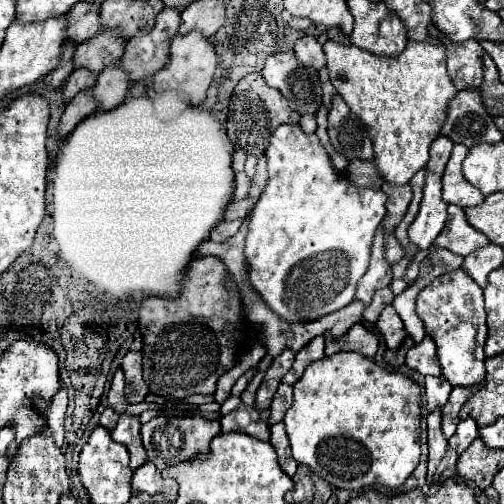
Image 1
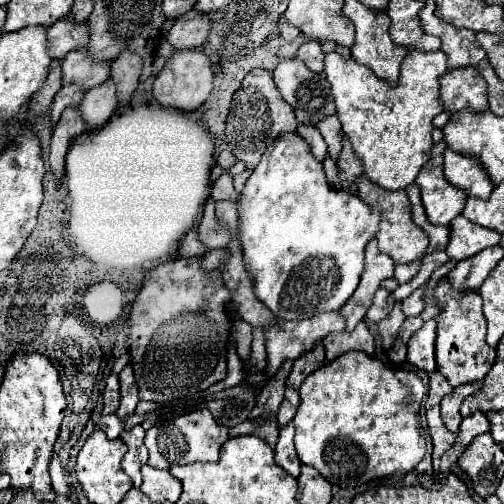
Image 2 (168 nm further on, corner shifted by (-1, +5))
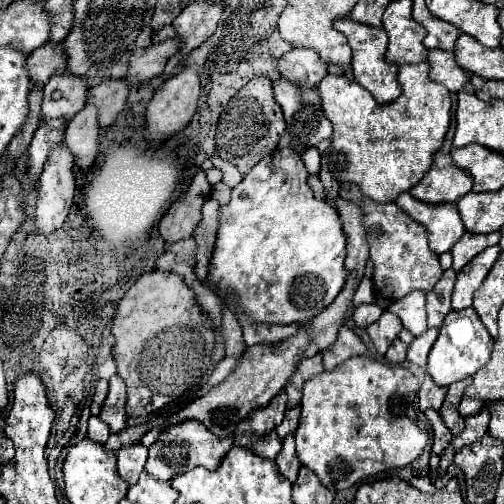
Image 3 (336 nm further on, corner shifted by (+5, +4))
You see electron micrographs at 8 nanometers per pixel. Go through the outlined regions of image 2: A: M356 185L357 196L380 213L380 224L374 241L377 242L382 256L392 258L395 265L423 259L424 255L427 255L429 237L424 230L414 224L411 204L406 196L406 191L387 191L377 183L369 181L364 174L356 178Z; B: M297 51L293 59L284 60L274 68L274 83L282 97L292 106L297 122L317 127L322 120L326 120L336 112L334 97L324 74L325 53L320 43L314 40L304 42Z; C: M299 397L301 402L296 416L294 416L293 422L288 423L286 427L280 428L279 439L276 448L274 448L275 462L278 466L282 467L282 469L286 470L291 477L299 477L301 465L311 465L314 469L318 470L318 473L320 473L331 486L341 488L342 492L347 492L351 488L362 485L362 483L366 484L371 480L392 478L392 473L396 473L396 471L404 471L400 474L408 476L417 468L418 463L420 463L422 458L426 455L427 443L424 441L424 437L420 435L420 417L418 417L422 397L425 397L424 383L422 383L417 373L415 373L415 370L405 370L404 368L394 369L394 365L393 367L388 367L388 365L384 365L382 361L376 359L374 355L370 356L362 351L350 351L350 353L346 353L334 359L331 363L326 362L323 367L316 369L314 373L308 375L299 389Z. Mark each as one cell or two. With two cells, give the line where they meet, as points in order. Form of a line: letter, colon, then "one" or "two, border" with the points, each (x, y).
A: one
B: two, border (295, 57), (297, 56), (313, 72), (323, 72)
C: two, border (293, 422), (294, 448), (297, 457), (303, 463)

